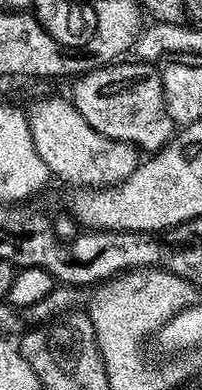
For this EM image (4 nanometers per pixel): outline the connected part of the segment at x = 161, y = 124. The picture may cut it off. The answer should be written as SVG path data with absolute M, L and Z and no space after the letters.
M120 60L81 75L74 82L70 101L86 124L102 132L102 136L130 142L141 151L148 150L144 152L155 152L174 137L174 123L170 112L166 112L160 70L147 62L128 61Z

